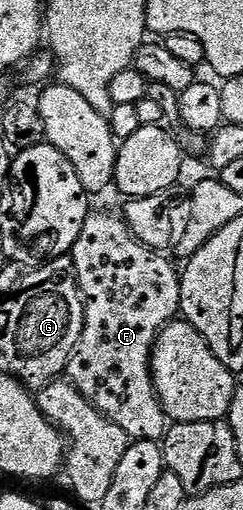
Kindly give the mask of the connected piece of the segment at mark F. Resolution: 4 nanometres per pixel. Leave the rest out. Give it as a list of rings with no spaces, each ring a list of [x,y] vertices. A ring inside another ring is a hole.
[[[95,210],[88,214],[69,252],[79,293],[83,297],[83,332],[74,355],[67,362],[65,375],[102,415],[121,425],[131,441],[162,441],[169,426],[167,410],[161,405],[151,376],[151,354],[155,352],[159,334],[180,314],[181,275],[167,257],[164,252],[145,246],[129,229],[122,214]]]

